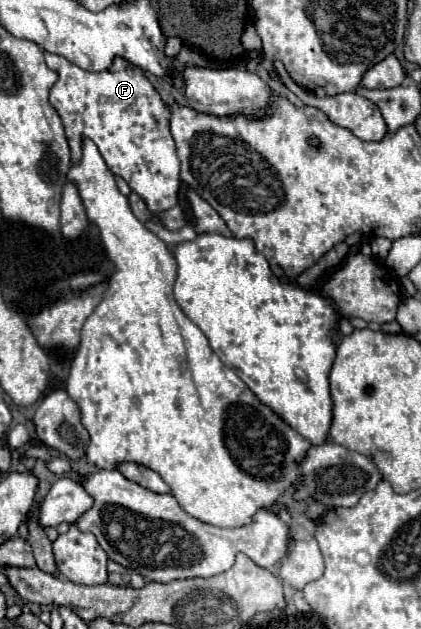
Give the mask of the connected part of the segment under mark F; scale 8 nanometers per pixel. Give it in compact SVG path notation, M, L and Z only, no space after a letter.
M45 53L45 63L57 73L49 103L61 117L71 147L71 161L81 159L81 139L89 137L113 175L121 175L127 185L145 199L155 215L177 203L179 157L169 131L169 107L161 101L145 73L129 61L115 57L112 67L101 73L79 69L61 55Z

